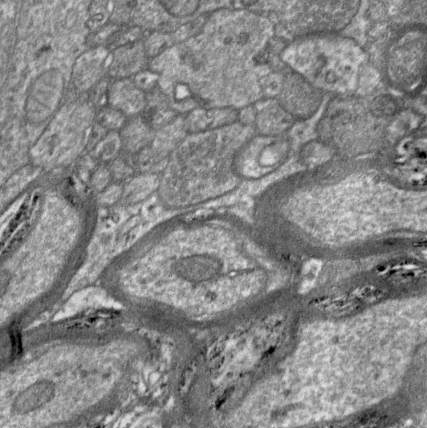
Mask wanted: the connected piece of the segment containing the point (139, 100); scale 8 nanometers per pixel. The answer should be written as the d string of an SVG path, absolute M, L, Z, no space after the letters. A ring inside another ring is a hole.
M132 78L115 79L108 89L108 105L128 118L141 115L146 106L146 92L139 89Z

